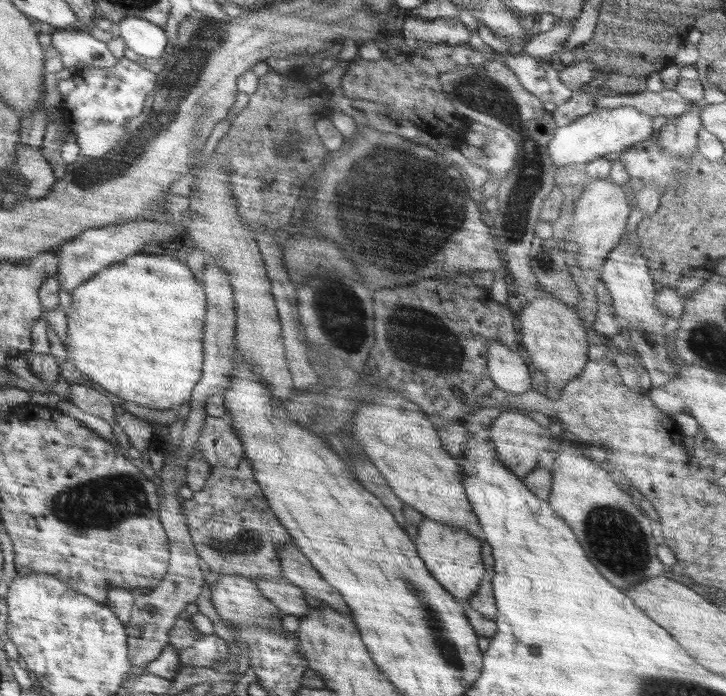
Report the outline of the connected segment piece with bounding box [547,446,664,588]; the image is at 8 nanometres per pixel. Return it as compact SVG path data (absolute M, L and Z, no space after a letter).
M561 446L560 453L554 460L554 470L551 472L552 489L548 504L564 519L564 522L573 530L584 548L588 560L596 566L596 570L612 582L616 588L630 588L638 582L642 582L648 576L657 577L664 572L662 562L656 558L656 542L652 538L651 519L645 514L637 501L628 491L618 488L613 474L608 474L607 466L598 466L592 462L585 448Z

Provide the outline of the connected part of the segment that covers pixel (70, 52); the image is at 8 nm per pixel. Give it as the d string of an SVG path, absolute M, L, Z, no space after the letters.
M60 29L51 34L51 45L61 54L63 68L87 64L88 68L110 68L119 59L107 47L86 30Z

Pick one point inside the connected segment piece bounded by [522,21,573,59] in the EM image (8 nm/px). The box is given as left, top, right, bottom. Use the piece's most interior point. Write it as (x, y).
(543, 45)

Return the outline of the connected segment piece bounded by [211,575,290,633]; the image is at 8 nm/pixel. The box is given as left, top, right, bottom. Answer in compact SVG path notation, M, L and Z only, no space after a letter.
M221 575L218 581L211 586L211 602L222 620L264 628L268 628L268 625L270 625L271 629L275 631L290 633L282 626L281 617L278 614L280 609L271 600L268 600L258 590L255 581L248 577L242 575Z

